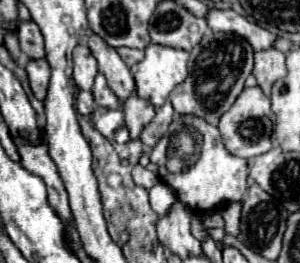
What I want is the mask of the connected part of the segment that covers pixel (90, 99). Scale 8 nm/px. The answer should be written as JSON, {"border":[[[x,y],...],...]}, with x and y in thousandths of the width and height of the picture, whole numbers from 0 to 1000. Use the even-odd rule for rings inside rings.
{"border":[[[267,350],[253,365],[253,418],[273,433],[273,441],[293,441],[307,418],[313,418],[313,365],[300,350]]]}

